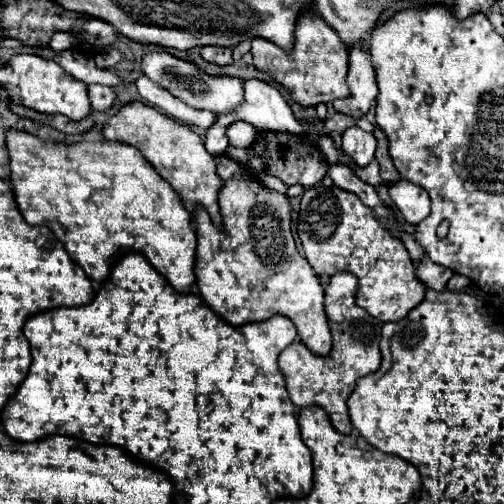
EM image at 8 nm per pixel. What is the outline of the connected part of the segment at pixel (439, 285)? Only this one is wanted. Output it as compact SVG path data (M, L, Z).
M425 258L423 262L417 264L417 272L419 272L417 278L433 290L443 290L447 280L453 276L453 272L449 268L443 268L441 264L431 262L429 258Z

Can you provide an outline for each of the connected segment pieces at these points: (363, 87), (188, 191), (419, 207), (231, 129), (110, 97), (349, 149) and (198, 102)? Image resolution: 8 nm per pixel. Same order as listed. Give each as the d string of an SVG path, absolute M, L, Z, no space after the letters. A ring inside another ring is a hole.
M361 44L355 48L349 48L347 86L351 90L351 96L347 96L345 100L335 100L333 108L337 112L343 112L355 118L367 114L367 110L375 104L379 90L377 90L375 72L369 60L369 50Z
M135 100L121 106L117 114L113 114L107 124L101 128L105 140L125 142L135 146L153 166L155 170L171 184L171 188L181 196L183 206L193 212L195 204L203 204L215 226L221 226L221 214L217 204L217 192L221 188L221 180L217 180L213 156L205 150L203 140L181 122L169 118L167 114Z
M401 178L399 182L389 184L389 196L393 198L397 210L403 214L405 222L413 226L425 220L431 212L431 198L427 192L409 180Z
M233 122L227 126L227 138L229 138L229 146L235 148L247 148L253 144L257 130L247 124L247 122Z
M95 84L95 86L89 86L87 90L89 90L91 106L93 106L95 110L107 110L107 108L113 104L113 100L115 100L115 90L109 88L109 86L99 86L99 84Z
M353 126L353 128L347 128L343 132L343 144L341 146L359 166L367 166L375 156L377 140L371 132L365 132L359 126Z
M165 50L149 52L141 58L141 70L147 78L161 84L167 92L183 100L191 108L203 108L211 110L213 114L233 114L241 102L243 102L243 80L237 76L211 76L203 70L197 70L197 66L189 60L177 58Z

